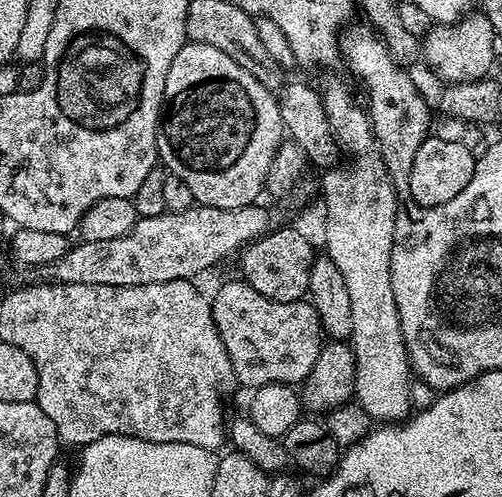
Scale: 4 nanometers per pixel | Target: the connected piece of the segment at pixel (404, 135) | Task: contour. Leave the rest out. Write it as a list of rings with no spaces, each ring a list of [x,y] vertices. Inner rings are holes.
[[[364,21],[354,27],[343,36],[342,55],[346,63],[348,59],[353,73],[364,82],[364,87],[368,90],[366,110],[376,135],[376,146],[381,151],[392,184],[397,189],[404,189],[408,186],[408,171],[412,168],[412,127],[430,126],[432,115],[428,112],[428,103],[424,100],[423,93],[404,72],[407,70],[394,61],[376,28]]]

